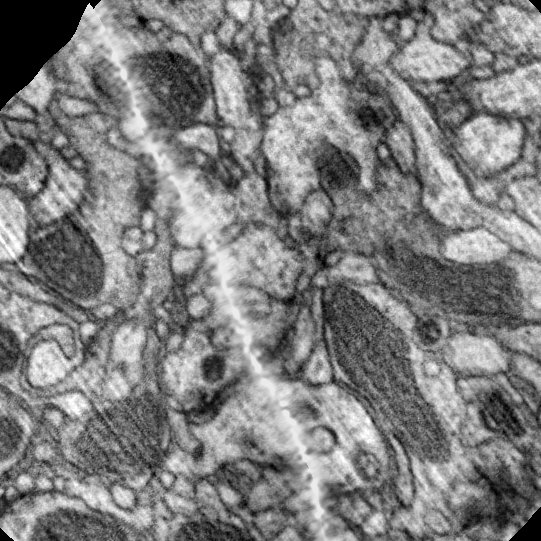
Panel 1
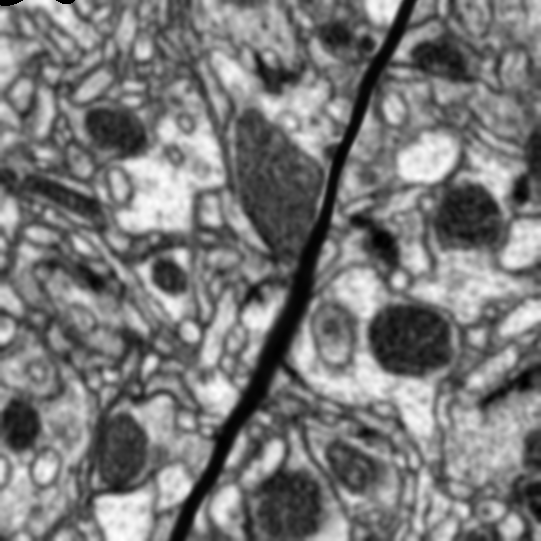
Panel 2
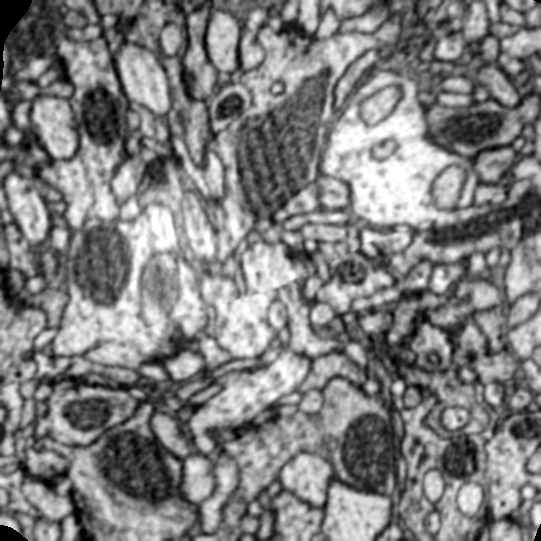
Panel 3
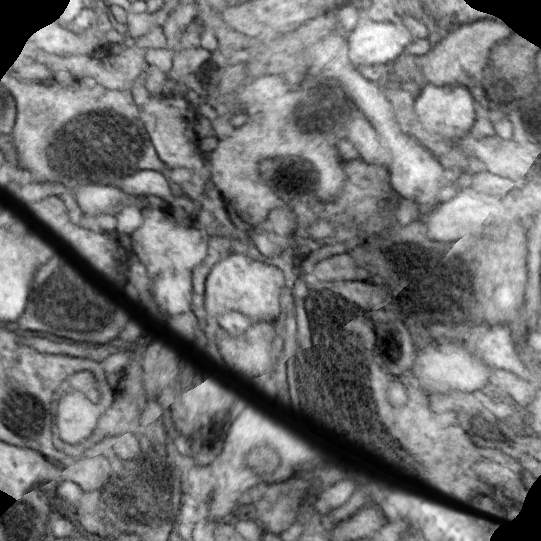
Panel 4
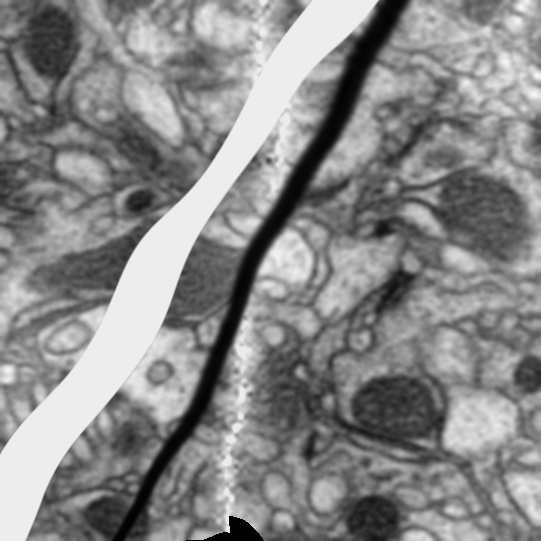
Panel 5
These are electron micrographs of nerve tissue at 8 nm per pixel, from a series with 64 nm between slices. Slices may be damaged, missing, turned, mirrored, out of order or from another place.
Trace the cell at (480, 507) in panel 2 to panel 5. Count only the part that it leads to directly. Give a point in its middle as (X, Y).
(515, 25)

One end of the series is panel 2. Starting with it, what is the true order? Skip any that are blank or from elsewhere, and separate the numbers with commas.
2, 3, 5, 4, 1

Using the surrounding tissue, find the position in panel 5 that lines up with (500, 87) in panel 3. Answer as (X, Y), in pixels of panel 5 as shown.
(80, 447)

